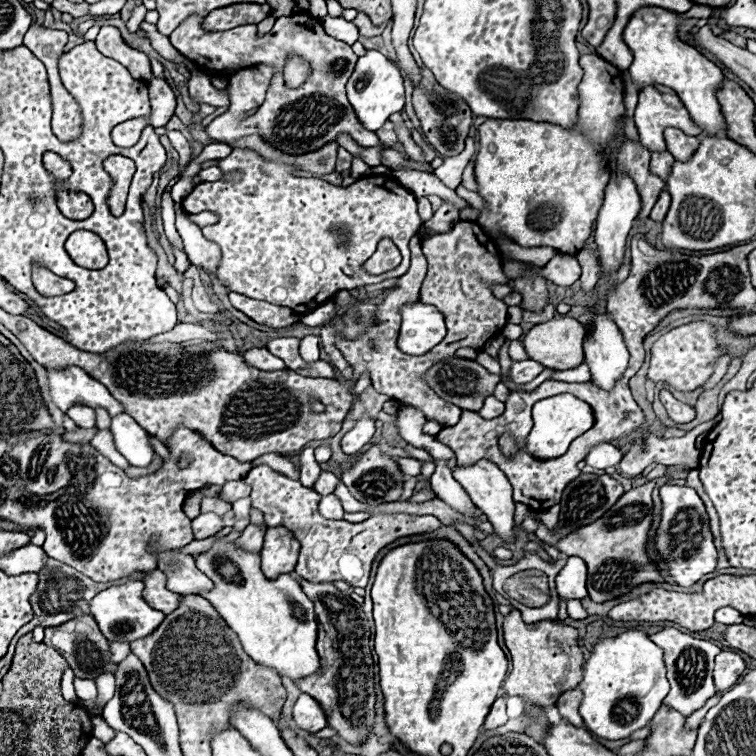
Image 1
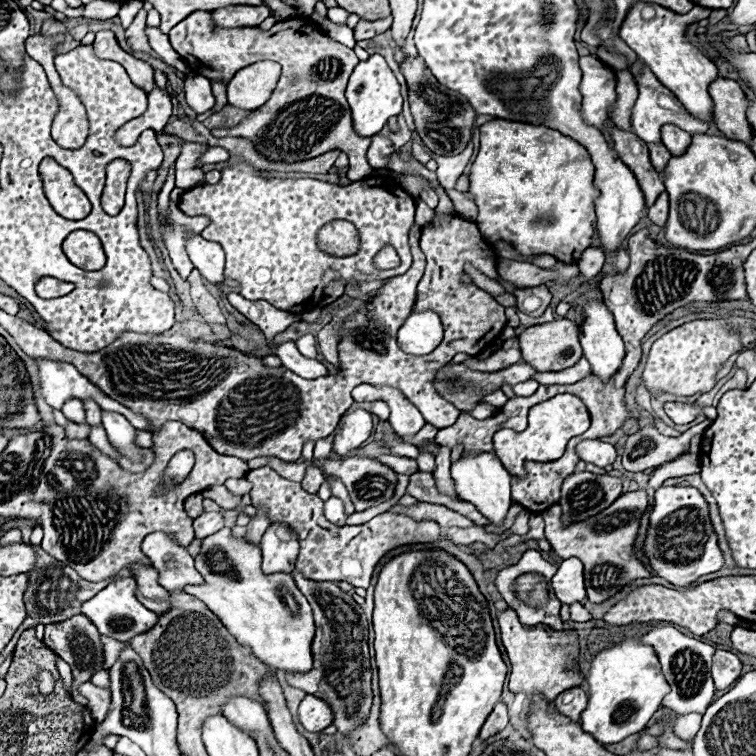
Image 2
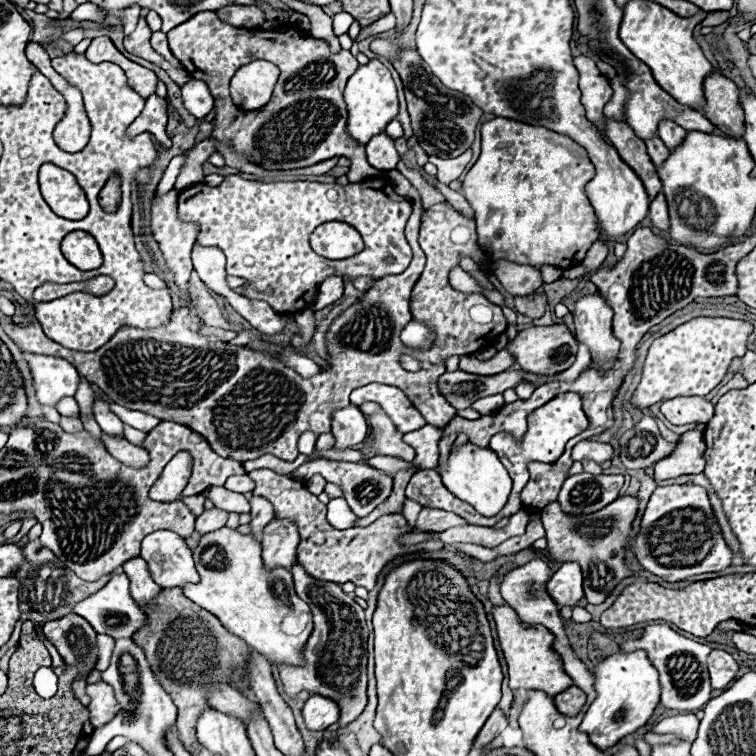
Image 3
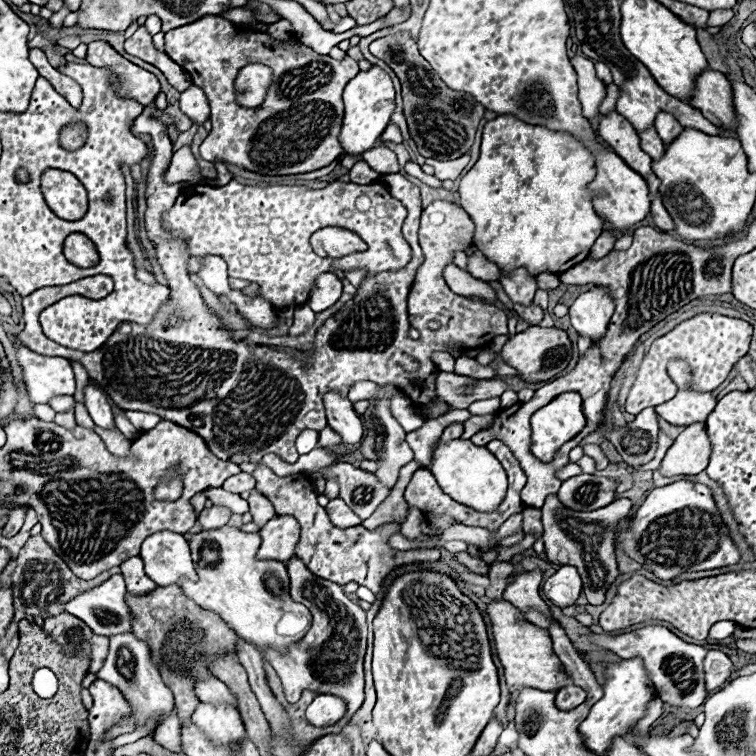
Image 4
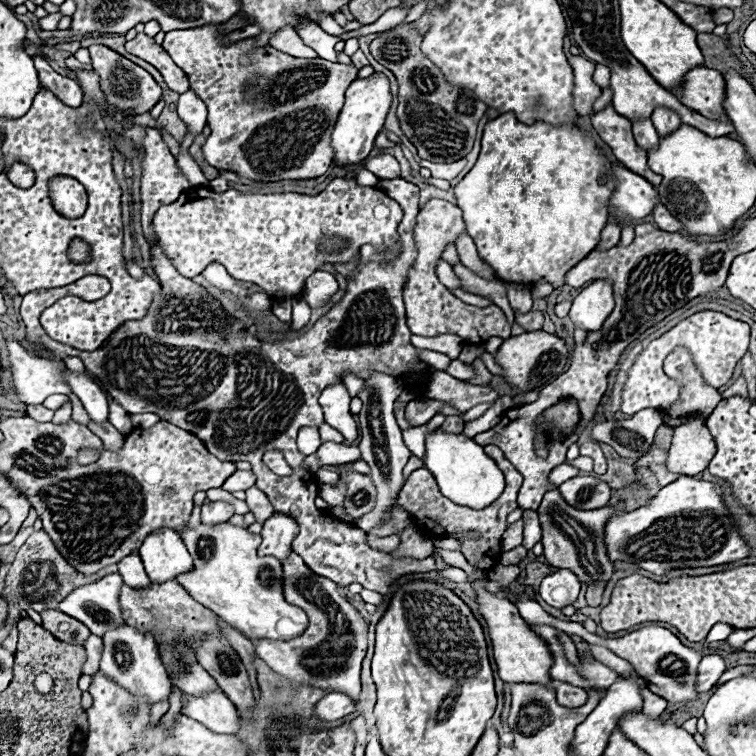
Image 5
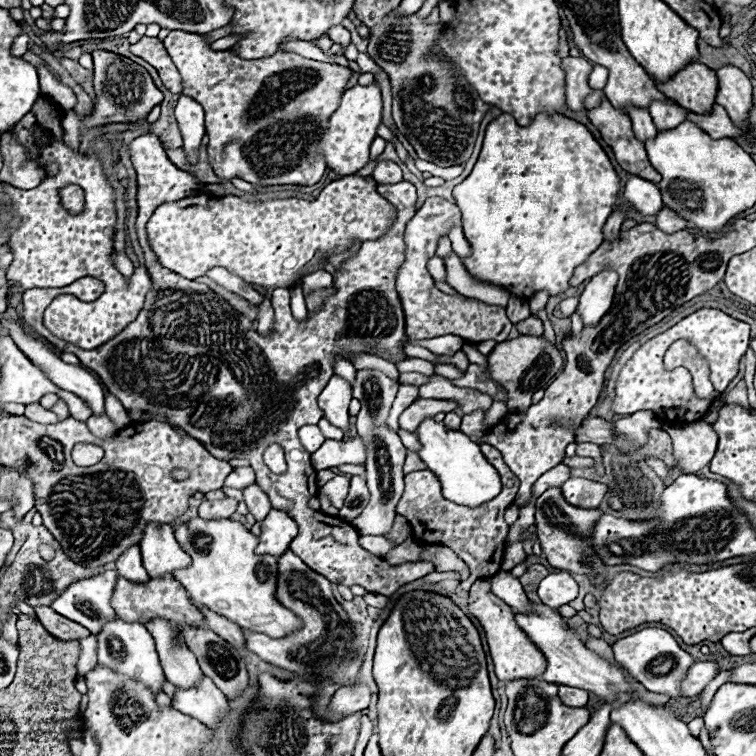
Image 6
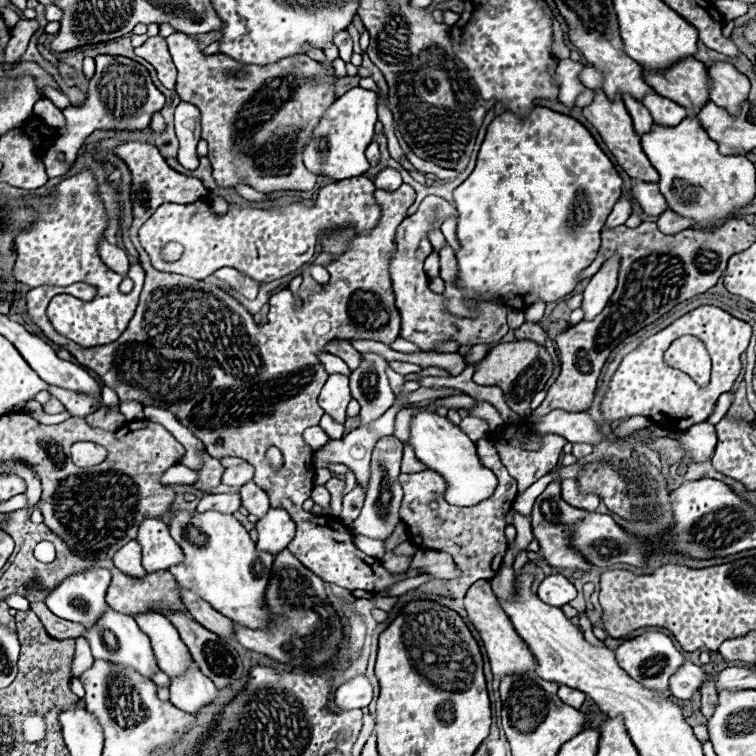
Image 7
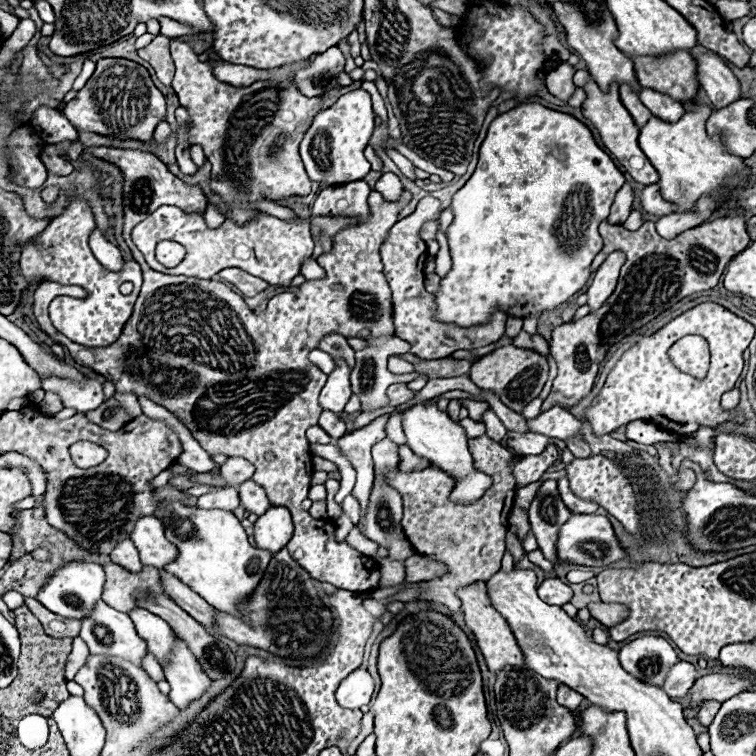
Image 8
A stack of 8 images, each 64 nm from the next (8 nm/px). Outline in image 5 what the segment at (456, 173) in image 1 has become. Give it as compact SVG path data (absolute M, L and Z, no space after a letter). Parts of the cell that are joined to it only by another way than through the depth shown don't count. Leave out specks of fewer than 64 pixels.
M466 158L464 160L458 160L458 162L452 162L452 164L434 164L434 162L428 162L428 160L422 160L420 166L424 168L430 168L432 170L432 176L434 178L442 178L442 180L454 180L462 168L466 166Z

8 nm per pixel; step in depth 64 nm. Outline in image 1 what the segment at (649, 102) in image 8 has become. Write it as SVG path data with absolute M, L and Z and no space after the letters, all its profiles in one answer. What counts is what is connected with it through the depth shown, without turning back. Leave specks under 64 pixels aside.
M666 128L664 136L666 136L668 152L680 162L688 162L700 146L696 136L686 136L684 132L678 132L676 128Z

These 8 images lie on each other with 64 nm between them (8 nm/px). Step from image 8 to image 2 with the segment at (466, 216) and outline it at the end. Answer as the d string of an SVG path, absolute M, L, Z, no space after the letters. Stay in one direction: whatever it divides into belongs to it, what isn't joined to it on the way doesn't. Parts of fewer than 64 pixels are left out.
M502 118L482 124L480 150L470 170L470 192L474 194L480 210L476 224L482 238L490 244L506 240L524 256L552 254L556 260L574 262L592 242L596 222L594 200L600 194L594 186L594 164L580 142L560 134L558 130Z

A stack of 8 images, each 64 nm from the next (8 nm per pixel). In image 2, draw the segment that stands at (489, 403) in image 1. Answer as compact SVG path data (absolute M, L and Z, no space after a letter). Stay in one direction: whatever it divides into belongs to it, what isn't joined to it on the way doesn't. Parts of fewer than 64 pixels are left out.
M478 404L470 414L474 416L474 418L480 418L480 420L484 420L484 418L490 418L490 416L496 416L500 412L500 408L494 408L494 406L490 406L490 404Z

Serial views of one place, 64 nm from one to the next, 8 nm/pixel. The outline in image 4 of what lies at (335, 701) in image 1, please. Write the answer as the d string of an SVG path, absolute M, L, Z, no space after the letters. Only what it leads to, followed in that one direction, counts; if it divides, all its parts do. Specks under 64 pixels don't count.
M296 556L290 560L290 594L294 600L306 604L312 612L312 628L302 638L302 644L290 648L290 656L282 656L272 648L262 652L266 660L278 672L286 700L296 702L302 690L324 692L338 696L346 706L362 706L364 702L364 654L366 654L366 616L364 610L354 604L342 590L342 586L322 580L308 572L308 568Z

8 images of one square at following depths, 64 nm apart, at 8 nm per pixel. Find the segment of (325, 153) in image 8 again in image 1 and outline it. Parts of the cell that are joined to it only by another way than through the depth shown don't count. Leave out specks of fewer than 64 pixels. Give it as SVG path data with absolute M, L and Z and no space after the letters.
M366 50L366 54L358 58L356 70L348 80L348 100L366 128L370 130L382 128L382 124L390 118L390 114L400 112L404 108L404 80L396 64L392 64L378 50Z

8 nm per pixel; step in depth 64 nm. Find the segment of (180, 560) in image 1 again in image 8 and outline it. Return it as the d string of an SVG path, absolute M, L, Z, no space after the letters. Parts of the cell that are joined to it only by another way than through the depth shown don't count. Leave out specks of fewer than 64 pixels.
M144 516L142 520L138 520L138 526L134 528L130 538L140 550L140 560L144 566L164 568L178 558L178 548L166 538L162 520L154 516Z

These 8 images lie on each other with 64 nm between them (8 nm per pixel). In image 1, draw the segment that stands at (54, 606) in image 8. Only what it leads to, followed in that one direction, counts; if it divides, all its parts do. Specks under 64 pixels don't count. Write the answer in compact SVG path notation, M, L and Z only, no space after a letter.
M134 580L122 586L110 586L106 592L100 592L90 600L90 614L96 618L102 634L110 642L134 642L138 638L150 636L150 632L154 632L158 624L166 618L166 614L146 604L142 592L144 592L144 584L140 580Z

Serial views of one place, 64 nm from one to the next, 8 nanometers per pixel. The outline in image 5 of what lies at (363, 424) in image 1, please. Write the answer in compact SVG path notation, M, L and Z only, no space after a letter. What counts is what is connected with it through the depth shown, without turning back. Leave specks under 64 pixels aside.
M334 384L328 386L322 394L320 394L320 406L324 410L326 422L336 428L338 432L342 432L346 442L354 442L358 440L358 422L354 420L352 412L350 412L350 394L344 388L344 384Z

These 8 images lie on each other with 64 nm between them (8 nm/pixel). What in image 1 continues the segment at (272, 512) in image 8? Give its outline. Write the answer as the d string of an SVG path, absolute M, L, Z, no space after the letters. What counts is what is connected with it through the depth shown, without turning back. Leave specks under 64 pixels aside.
M268 528L264 548L260 552L262 572L266 578L274 580L280 574L288 574L294 570L298 560L300 544L294 540L292 532L286 528Z

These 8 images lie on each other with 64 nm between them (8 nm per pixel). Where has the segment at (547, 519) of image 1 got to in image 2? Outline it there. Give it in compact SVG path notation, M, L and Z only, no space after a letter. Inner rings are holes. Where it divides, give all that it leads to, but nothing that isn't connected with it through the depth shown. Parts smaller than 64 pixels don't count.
M696 436L690 444L690 452L680 456L670 464L662 464L656 468L656 474L648 480L646 488L658 488L666 478L676 478L700 472L700 436ZM646 488L642 490L634 490L634 492L626 492L622 494L610 508L606 508L606 512L600 512L598 516L594 516L594 520L584 520L582 524L570 524L570 526L562 526L560 524L560 506L554 504L550 508L546 508L542 512L544 522L546 522L546 538L552 544L552 550L562 558L570 558L570 556L578 556L584 562L586 568L586 592L590 602L600 604L604 600L608 600L610 596L618 594L622 590L622 586L638 580L638 578L650 578L652 572L638 560L636 556L636 538L638 538L638 530L640 530L640 520L642 514L648 508L648 498L646 498Z

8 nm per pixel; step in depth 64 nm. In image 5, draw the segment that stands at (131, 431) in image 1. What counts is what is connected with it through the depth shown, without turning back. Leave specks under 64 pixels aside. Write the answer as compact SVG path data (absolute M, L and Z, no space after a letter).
M68 372L66 378L68 378L68 384L70 384L72 392L82 400L90 418L96 424L108 422L108 396L98 386L98 382L90 374L72 374L72 372Z

